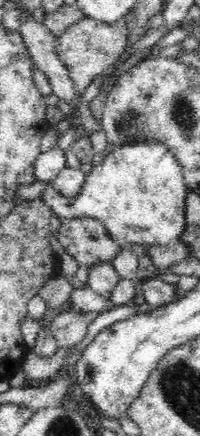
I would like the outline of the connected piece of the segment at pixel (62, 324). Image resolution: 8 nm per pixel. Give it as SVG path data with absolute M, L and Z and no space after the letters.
M65 309L51 321L50 331L59 348L71 348L87 335L89 324L79 311Z

